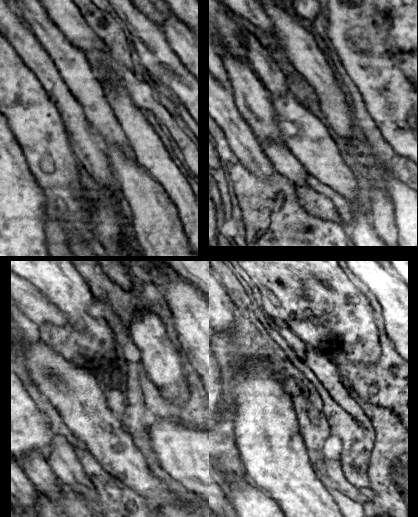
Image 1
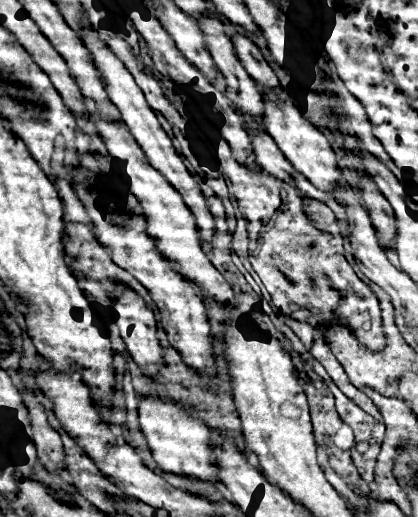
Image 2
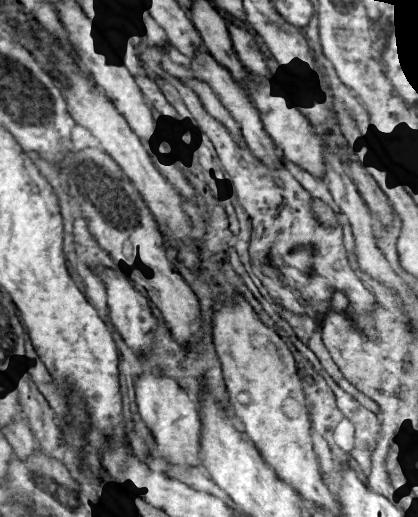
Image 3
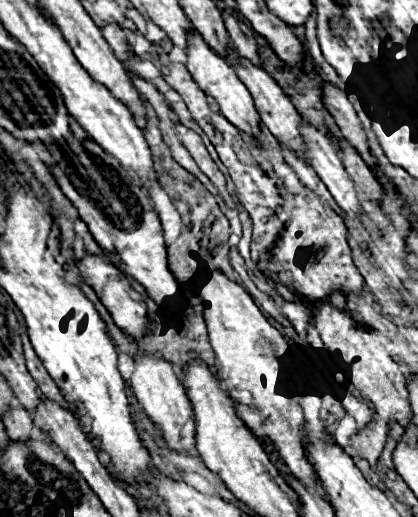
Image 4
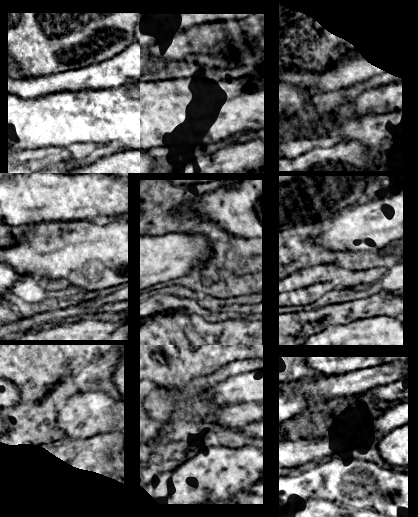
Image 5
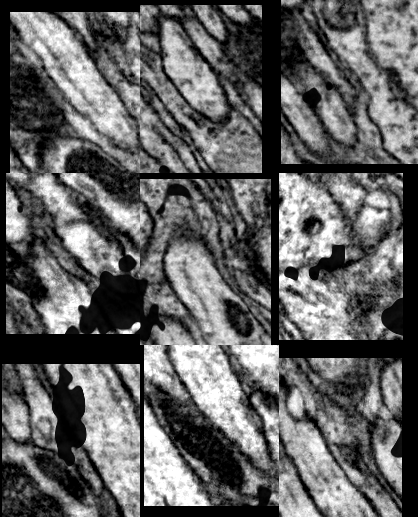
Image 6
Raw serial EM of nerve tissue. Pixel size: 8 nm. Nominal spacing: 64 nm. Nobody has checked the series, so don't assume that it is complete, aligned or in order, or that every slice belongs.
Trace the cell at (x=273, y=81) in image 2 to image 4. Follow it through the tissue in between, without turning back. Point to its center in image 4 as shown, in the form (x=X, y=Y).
(x=238, y=33)

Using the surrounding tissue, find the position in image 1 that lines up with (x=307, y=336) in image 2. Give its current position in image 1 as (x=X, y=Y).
(x=296, y=338)

